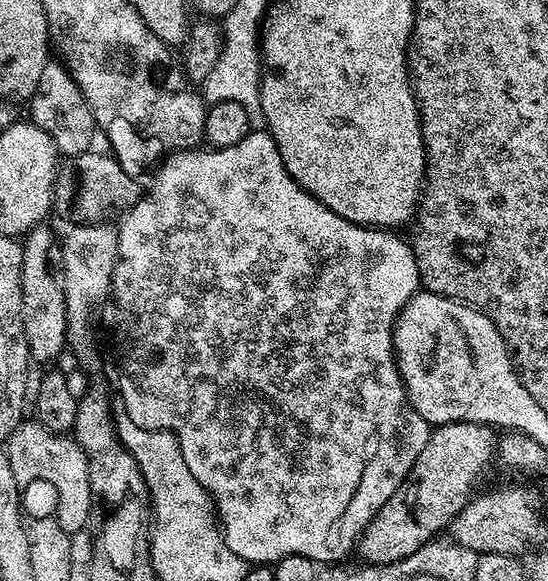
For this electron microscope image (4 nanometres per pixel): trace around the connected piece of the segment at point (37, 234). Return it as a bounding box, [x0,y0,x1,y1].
[21,223,67,361]

